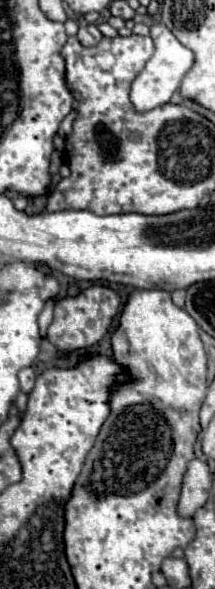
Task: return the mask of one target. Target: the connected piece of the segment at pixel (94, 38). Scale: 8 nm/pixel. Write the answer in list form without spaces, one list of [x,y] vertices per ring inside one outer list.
[[[82,23],[80,25],[80,31],[78,31],[78,41],[86,47],[92,47],[96,45],[104,35],[100,33],[100,29],[96,25],[88,25],[88,23]]]

